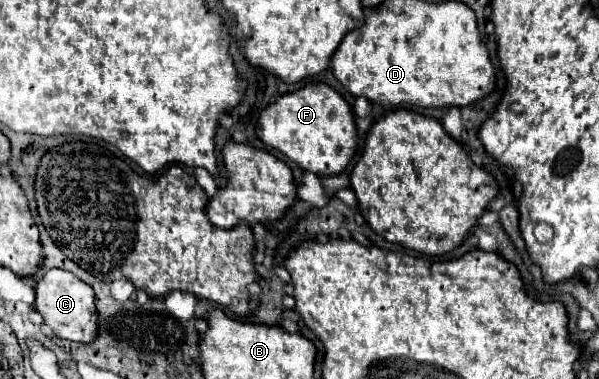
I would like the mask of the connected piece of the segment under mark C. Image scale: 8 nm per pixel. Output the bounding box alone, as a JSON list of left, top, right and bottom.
[34,268,98,344]

